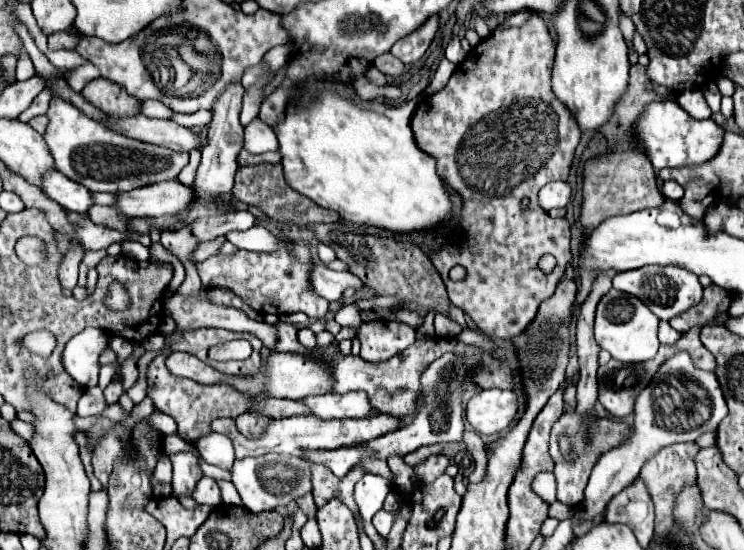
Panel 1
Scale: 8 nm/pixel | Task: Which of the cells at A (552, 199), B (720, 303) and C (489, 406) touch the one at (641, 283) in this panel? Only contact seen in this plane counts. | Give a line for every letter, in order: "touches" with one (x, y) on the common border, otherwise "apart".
A: apart
B: touches (691, 306)
C: apart

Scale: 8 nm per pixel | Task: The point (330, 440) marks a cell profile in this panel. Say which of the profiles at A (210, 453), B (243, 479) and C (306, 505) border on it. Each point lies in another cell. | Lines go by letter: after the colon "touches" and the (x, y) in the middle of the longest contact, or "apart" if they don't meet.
A: touches (229, 439)
B: touches (268, 453)
C: apart

